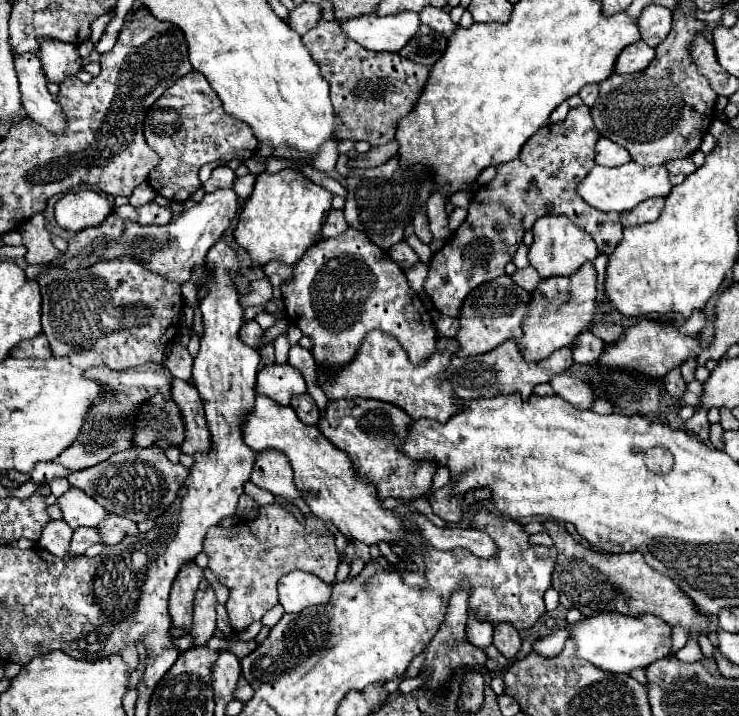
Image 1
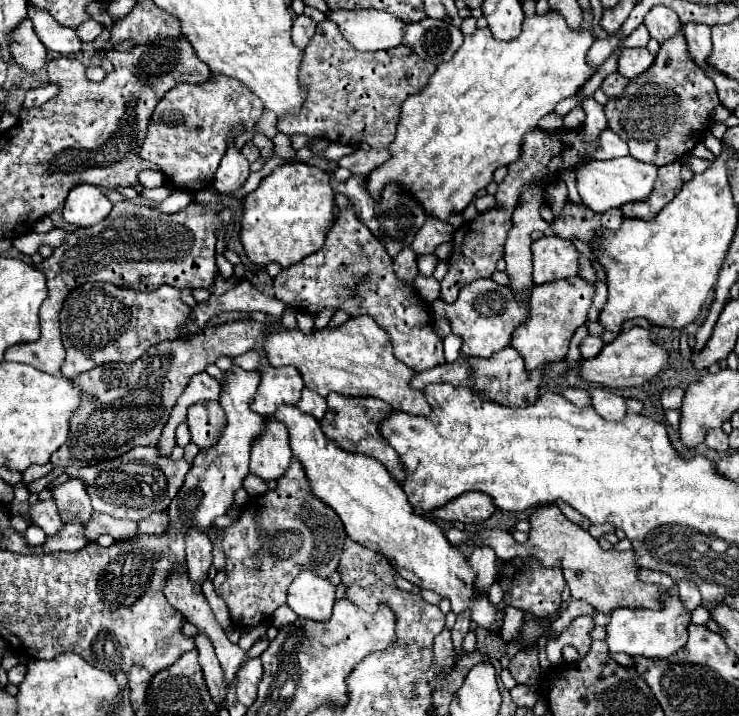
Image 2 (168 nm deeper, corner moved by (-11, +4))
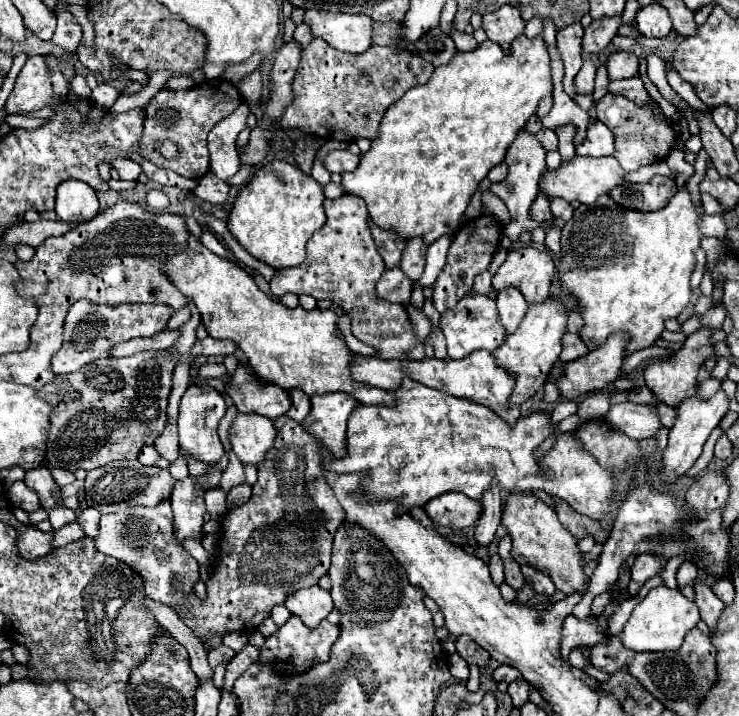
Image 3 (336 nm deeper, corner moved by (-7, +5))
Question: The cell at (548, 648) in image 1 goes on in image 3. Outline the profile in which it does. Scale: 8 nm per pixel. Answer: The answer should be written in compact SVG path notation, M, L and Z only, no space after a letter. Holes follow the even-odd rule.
M501 664L501 666L493 672L493 678L495 678L497 682L501 682L501 680L505 680L505 682L513 682L513 680L521 678L521 672L519 672L517 668L509 666L509 664Z

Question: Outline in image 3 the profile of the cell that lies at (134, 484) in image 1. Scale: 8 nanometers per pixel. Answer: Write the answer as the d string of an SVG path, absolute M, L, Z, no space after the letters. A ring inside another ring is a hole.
M123 460L123 464L105 464L103 468L95 468L87 472L85 478L85 494L87 504L97 508L101 514L111 512L131 512L135 508L155 506L171 496L171 486L177 480L171 476L169 468L159 466L143 466L139 460Z

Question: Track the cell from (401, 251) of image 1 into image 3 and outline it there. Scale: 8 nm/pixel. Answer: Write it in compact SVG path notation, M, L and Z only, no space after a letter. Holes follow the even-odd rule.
M399 266L387 268L383 272L383 278L377 282L377 296L383 300L389 300L389 302L407 306L409 298L411 298L411 286L413 286L413 282L407 280L407 276L403 276Z

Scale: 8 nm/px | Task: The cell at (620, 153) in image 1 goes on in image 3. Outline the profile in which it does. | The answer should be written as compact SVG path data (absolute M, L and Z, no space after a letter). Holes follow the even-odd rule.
M595 122L587 130L587 138L581 146L577 146L577 156L611 156L615 152L611 130L603 122Z

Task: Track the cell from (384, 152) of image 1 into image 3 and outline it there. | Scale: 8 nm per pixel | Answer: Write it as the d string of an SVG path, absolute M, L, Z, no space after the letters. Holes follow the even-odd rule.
M335 150L325 156L325 168L329 172L353 172L359 164L359 154L351 150Z

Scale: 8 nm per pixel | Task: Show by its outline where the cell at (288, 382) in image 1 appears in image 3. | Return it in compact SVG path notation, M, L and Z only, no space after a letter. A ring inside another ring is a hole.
M239 364L225 382L225 392L233 398L241 414L261 414L275 420L291 408L287 390L259 380L257 374L243 364Z

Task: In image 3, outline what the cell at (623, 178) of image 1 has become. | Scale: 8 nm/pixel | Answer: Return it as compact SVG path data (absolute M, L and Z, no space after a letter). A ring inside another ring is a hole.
M575 156L569 162L563 162L555 172L545 172L541 178L539 188L549 196L561 196L567 202L579 200L581 204L595 204L595 200L601 194L609 194L619 184L625 184L625 170L619 166L619 162L613 156L607 158L581 158Z

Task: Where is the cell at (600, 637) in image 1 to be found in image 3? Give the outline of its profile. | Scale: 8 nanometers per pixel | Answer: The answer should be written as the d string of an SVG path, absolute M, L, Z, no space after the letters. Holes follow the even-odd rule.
M657 586L649 590L649 594L635 606L621 632L621 640L625 648L635 652L677 650L683 644L685 634L691 628L695 628L697 622L699 622L699 610L691 600L687 600L677 588L671 590L667 586Z

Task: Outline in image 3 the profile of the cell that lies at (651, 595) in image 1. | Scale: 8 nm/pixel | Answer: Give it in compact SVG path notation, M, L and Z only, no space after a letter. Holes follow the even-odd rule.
M511 494L503 512L503 524L507 526L513 540L513 560L517 560L521 566L531 566L549 574L555 588L563 594L583 594L589 590L589 578L585 574L585 568L593 560L585 560L585 554L579 550L575 536L571 536L571 532L559 522L557 512L541 498L533 494Z

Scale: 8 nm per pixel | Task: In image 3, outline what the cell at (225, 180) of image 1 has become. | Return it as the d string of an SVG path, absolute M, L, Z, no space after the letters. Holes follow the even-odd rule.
M243 102L231 116L223 118L215 128L209 132L209 152L211 152L211 172L227 182L231 176L237 174L241 160L235 148L239 132L247 126L249 106Z

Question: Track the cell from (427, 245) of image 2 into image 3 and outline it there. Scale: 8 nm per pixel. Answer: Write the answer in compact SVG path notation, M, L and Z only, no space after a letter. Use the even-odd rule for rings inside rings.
M411 238L403 250L401 256L401 264L399 268L411 278L411 280L419 280L423 274L423 266L425 266L425 250L427 244L423 238Z

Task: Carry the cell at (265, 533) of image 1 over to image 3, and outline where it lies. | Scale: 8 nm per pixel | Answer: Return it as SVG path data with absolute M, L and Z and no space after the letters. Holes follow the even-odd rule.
M281 416L275 420L277 440L271 452L265 458L265 464L259 466L259 478L253 486L253 496L247 504L229 510L223 524L223 544L217 548L217 566L215 574L207 582L207 600L199 600L191 596L187 600L189 612L181 614L183 622L205 640L207 632L229 634L229 632L253 632L261 626L265 618L269 618L271 608L283 604L285 598L301 588L315 586L321 576L327 574L331 564L331 544L339 524L345 518L341 504L335 500L335 494L327 486L323 478L319 450L315 446L313 436L303 430L303 426L289 416Z

